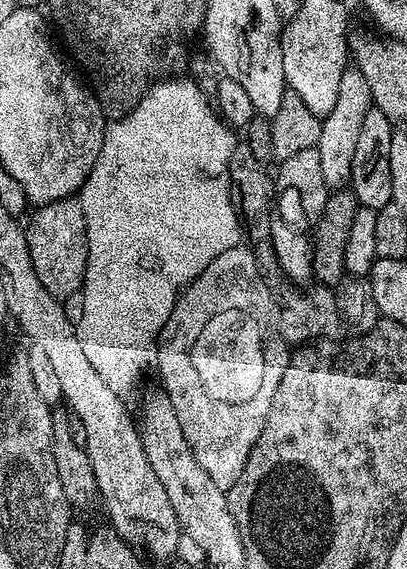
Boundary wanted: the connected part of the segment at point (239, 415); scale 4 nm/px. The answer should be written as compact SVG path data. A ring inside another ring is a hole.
M239 245L220 253L220 257L216 257L212 261L212 265L208 265L208 269L204 269L204 273L200 273L200 277L196 277L183 289L168 321L162 326L160 350L156 364L157 370L162 370L161 386L172 401L172 409L176 409L176 418L180 420L180 429L184 429L184 437L188 441L192 453L196 453L196 461L200 461L204 473L208 473L208 477L212 477L212 481L216 481L216 485L220 485L223 489L230 488L238 480L240 473L244 473L244 465L248 465L248 457L264 429L264 421L268 421L268 409L272 409L276 389L280 389L280 377L284 377L284 369L288 365L290 357L291 352L288 350L288 344L282 340L282 334L278 332L278 312L274 293L270 290L270 284L262 278L262 274L258 271L253 250L246 245Z

